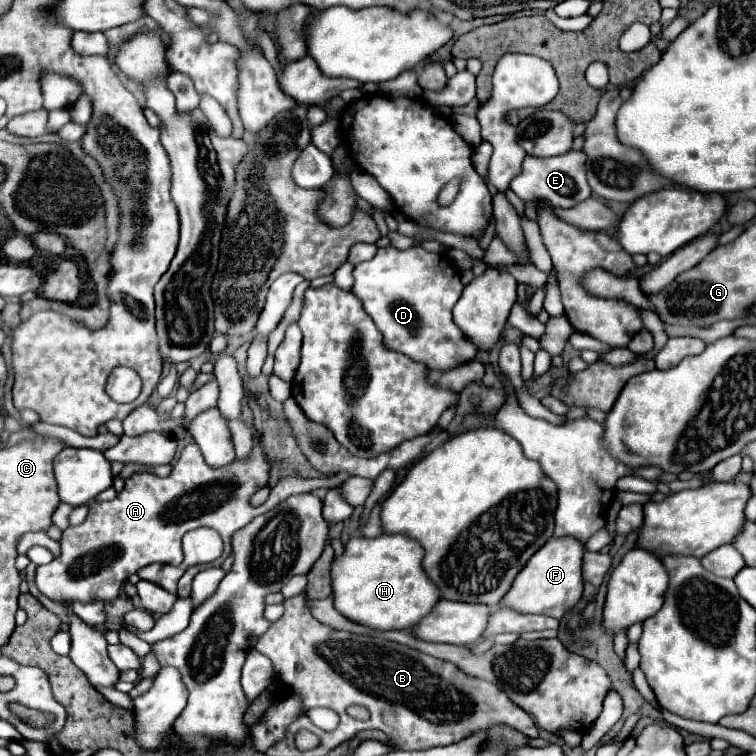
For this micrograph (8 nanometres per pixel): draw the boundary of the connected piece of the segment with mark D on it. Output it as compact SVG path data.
M381 247L373 259L363 261L353 269L353 277L355 283L351 293L379 327L389 349L423 361L431 371L449 371L475 359L477 345L467 341L451 315L451 309L463 291L463 283L459 279L459 269L447 255L437 255L423 247L409 247L405 251Z

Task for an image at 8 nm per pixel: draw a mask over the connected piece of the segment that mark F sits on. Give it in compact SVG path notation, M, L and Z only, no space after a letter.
M555 539L547 541L543 549L539 549L527 565L517 573L511 589L503 595L499 601L501 607L509 607L515 613L545 613L555 619L561 619L583 595L583 583L581 583L581 559L583 559L583 545L573 539Z

